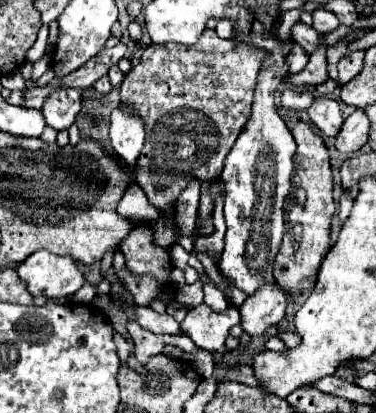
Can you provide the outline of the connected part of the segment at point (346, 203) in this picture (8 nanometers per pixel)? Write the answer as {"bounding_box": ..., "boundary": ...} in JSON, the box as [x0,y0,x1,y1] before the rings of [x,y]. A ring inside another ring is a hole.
{"bounding_box":[338,190,352,224],"boundary":[[[342,190],[342,198],[340,198],[340,210],[338,210],[340,224],[344,224],[346,216],[350,214],[350,208],[352,208],[352,196],[348,194],[348,190]]]}

